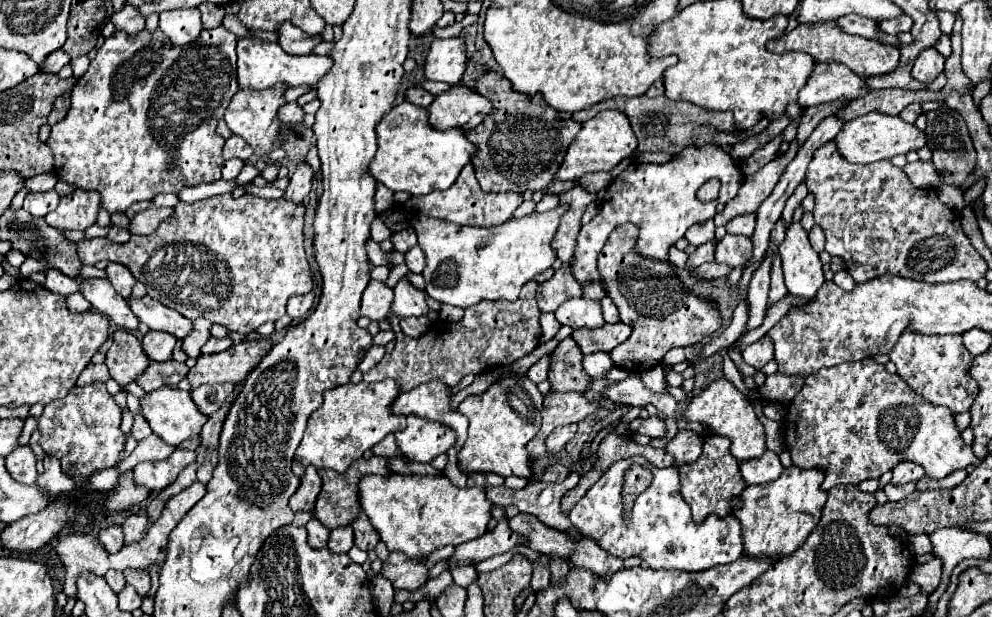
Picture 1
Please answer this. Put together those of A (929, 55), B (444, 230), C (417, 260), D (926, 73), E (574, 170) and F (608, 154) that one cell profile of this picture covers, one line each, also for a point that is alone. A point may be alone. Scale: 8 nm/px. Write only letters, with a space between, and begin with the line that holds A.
A D
B
C
E F

